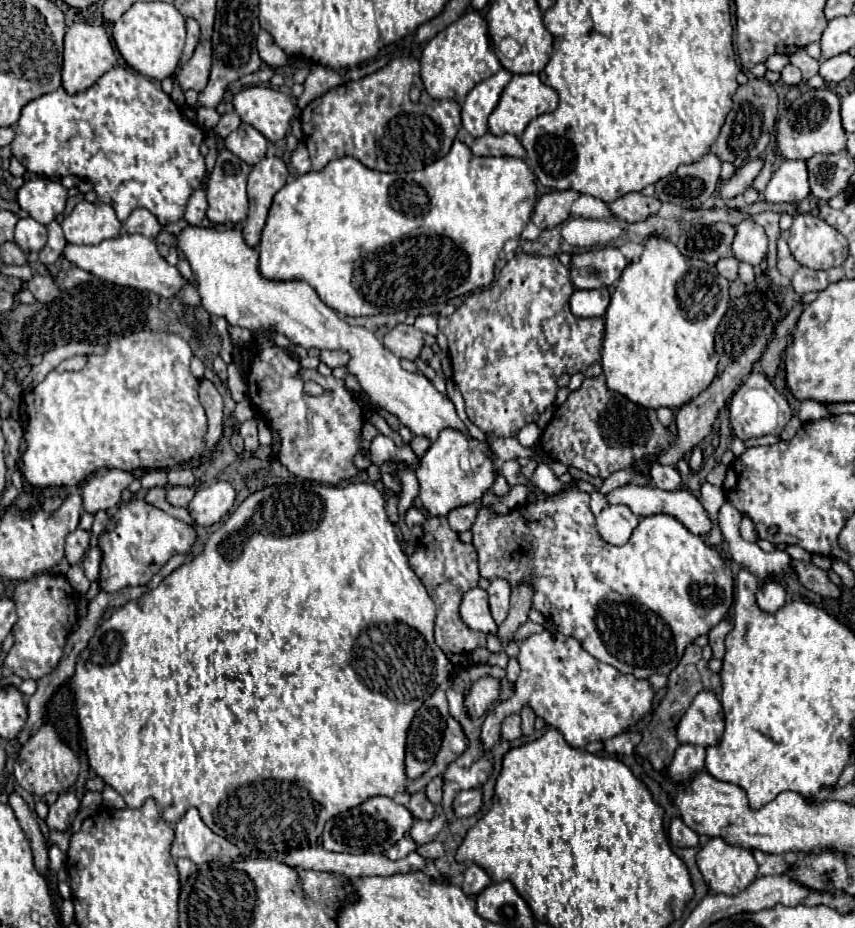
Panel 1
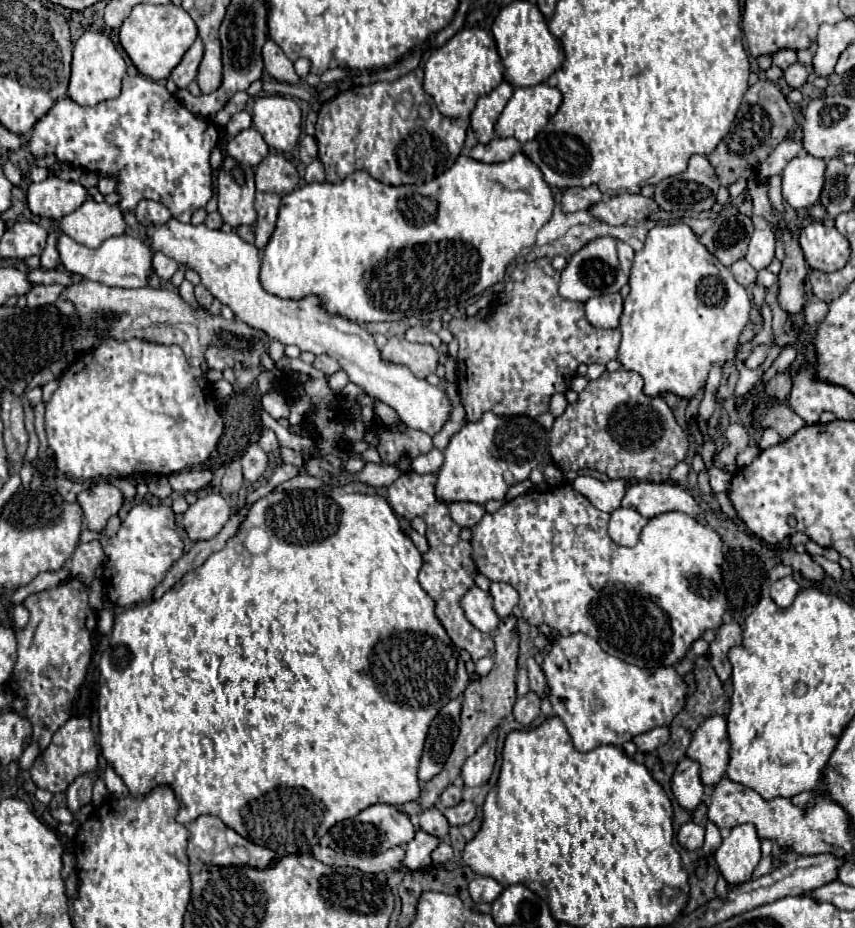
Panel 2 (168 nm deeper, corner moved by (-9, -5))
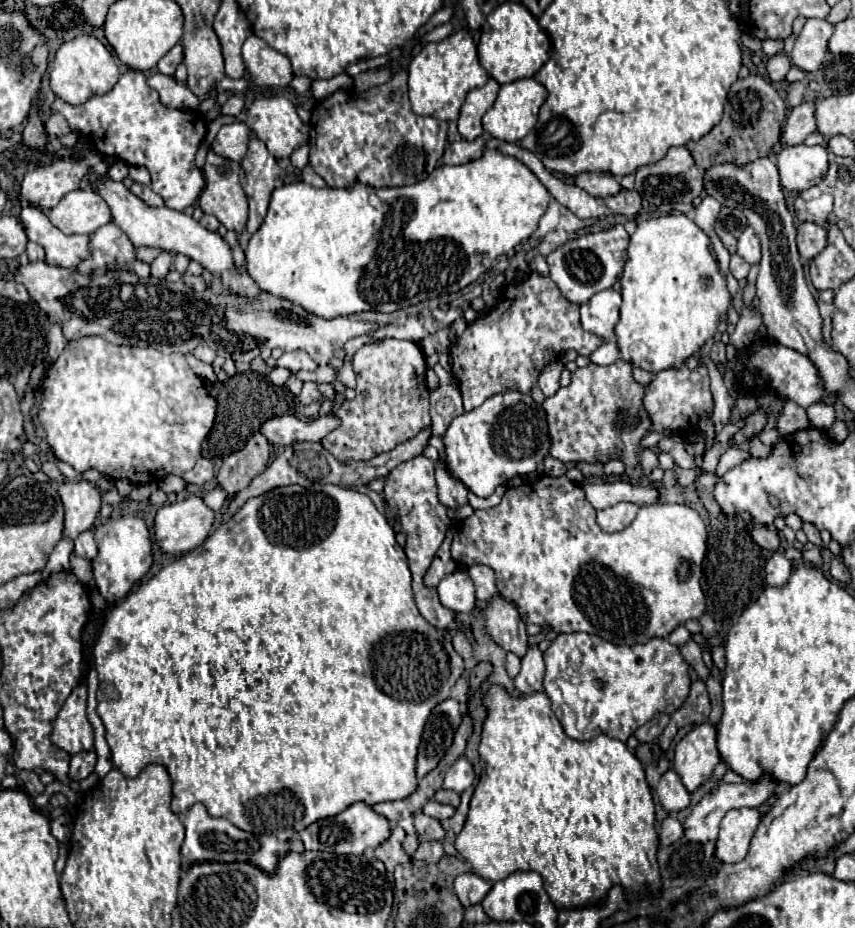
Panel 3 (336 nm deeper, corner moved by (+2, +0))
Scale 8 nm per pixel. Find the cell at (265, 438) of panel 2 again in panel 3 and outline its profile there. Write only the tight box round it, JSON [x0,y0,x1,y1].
[261,414,339,446]

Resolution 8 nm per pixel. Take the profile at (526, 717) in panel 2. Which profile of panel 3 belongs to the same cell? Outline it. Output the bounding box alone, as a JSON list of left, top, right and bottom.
[515,646,545,694]

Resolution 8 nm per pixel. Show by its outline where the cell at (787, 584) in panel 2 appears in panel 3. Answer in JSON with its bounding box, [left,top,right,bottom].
[765,552,791,586]

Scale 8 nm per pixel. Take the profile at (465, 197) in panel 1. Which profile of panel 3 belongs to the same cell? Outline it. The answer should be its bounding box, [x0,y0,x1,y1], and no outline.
[245,150,551,318]

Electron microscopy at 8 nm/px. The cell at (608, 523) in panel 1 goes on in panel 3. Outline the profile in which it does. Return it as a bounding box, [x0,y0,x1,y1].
[597,502,639,532]

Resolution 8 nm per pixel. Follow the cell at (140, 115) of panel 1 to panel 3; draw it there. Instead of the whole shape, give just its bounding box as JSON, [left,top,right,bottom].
[51,70,207,210]

